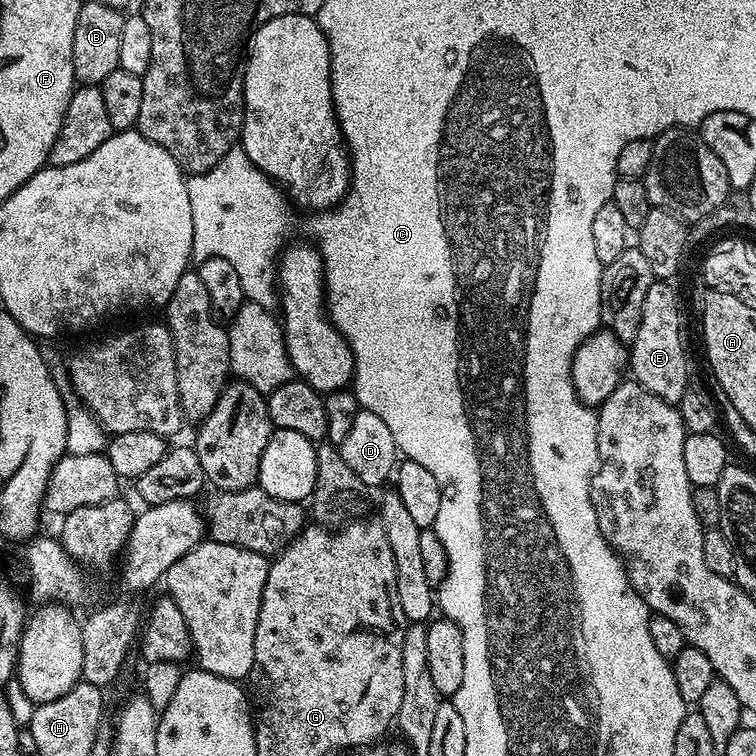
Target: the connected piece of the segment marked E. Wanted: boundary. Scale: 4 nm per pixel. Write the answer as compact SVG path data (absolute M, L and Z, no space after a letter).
M653 282L650 290L646 290L646 302L642 302L642 322L638 326L638 334L630 341L630 376L635 383L650 390L650 394L668 404L679 405L682 394L688 389L690 377L688 356L684 353L684 340L680 337L680 300L672 286L668 282Z

